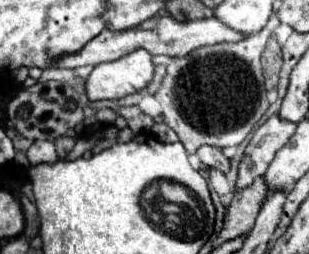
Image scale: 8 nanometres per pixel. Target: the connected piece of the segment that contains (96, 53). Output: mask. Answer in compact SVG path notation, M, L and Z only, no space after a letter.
M154 16L150 20L144 20L142 24L128 28L124 32L116 32L116 30L104 30L100 36L96 36L92 42L88 42L82 52L78 54L68 54L62 56L56 66L58 68L78 68L78 66L96 66L102 62L112 62L118 60L138 48L148 50L150 54L164 54L164 56L188 56L188 52L194 52L196 48L202 46L212 46L212 44L222 44L222 42L240 42L248 38L248 34L236 32L232 28L228 28L226 24L220 24L220 20L216 20L214 16L204 18L204 20L194 20L194 22L176 22L170 16Z

